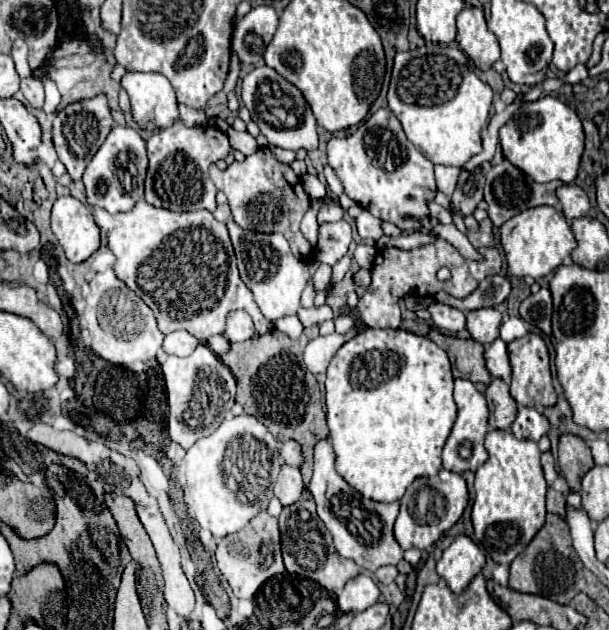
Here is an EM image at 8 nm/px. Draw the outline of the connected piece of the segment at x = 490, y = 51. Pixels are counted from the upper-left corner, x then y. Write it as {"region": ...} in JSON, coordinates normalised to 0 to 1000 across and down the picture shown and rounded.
{"region":[[[760,13],[750,25],[750,67],[757,79],[790,111],[806,108],[819,95],[816,57],[800,44],[793,13]]]}

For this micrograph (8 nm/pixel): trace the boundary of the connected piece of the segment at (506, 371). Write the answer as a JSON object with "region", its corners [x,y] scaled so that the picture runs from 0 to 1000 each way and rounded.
{"region":[[[816,537],[810,546],[796,552],[796,571],[800,571],[800,587],[806,597],[829,603],[833,610],[839,606],[839,581],[836,581],[836,565],[833,565],[833,546]]]}

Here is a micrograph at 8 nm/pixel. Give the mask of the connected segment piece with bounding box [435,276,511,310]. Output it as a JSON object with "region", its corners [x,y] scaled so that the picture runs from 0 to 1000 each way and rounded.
{"region":[[[803,438],[800,444],[793,444],[793,451],[787,451],[787,457],[760,473],[752,476],[737,467],[731,467],[727,460],[714,467],[718,476],[724,476],[727,483],[737,483],[754,492],[783,492],[783,489],[800,489],[800,486],[819,486],[833,476],[839,463],[839,448],[826,438]]]}

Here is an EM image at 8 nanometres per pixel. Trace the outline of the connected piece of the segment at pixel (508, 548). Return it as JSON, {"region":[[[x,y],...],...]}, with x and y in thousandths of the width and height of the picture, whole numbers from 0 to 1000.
{"region":[[[803,683],[796,695],[796,711],[803,717],[803,727],[793,740],[780,749],[780,797],[773,806],[780,854],[790,863],[790,870],[810,886],[816,895],[839,895],[872,860],[878,844],[895,829],[895,781],[898,768],[888,746],[888,717],[875,698],[849,698],[839,686],[829,683]]]}

